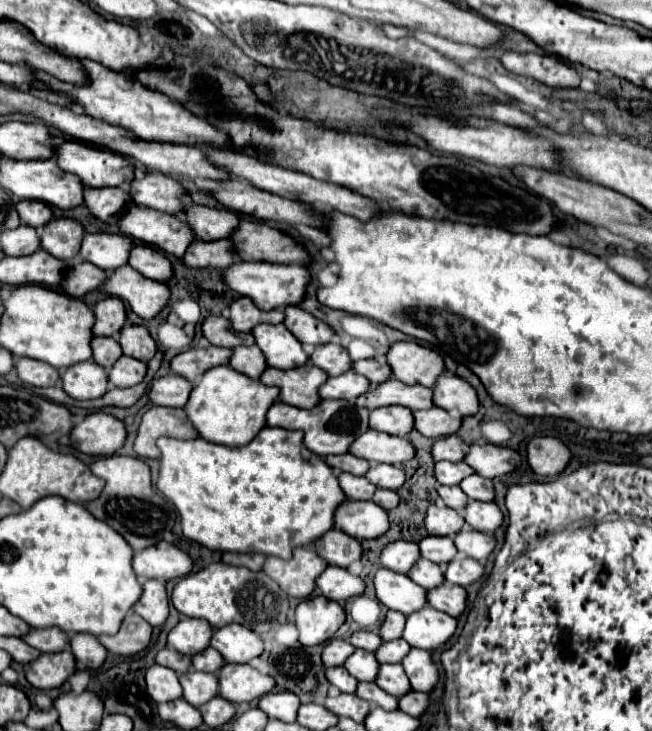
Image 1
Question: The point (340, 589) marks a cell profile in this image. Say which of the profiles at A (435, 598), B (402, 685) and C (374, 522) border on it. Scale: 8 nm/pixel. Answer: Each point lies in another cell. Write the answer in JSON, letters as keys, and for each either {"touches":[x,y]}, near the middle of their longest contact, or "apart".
{"A":"apart","B":"apart","C":"apart"}

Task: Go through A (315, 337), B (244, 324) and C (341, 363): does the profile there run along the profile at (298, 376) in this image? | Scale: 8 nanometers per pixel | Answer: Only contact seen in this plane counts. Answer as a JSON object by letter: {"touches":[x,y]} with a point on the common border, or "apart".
{"A":"apart","B":"apart","C":{"touches":[320,368]}}

